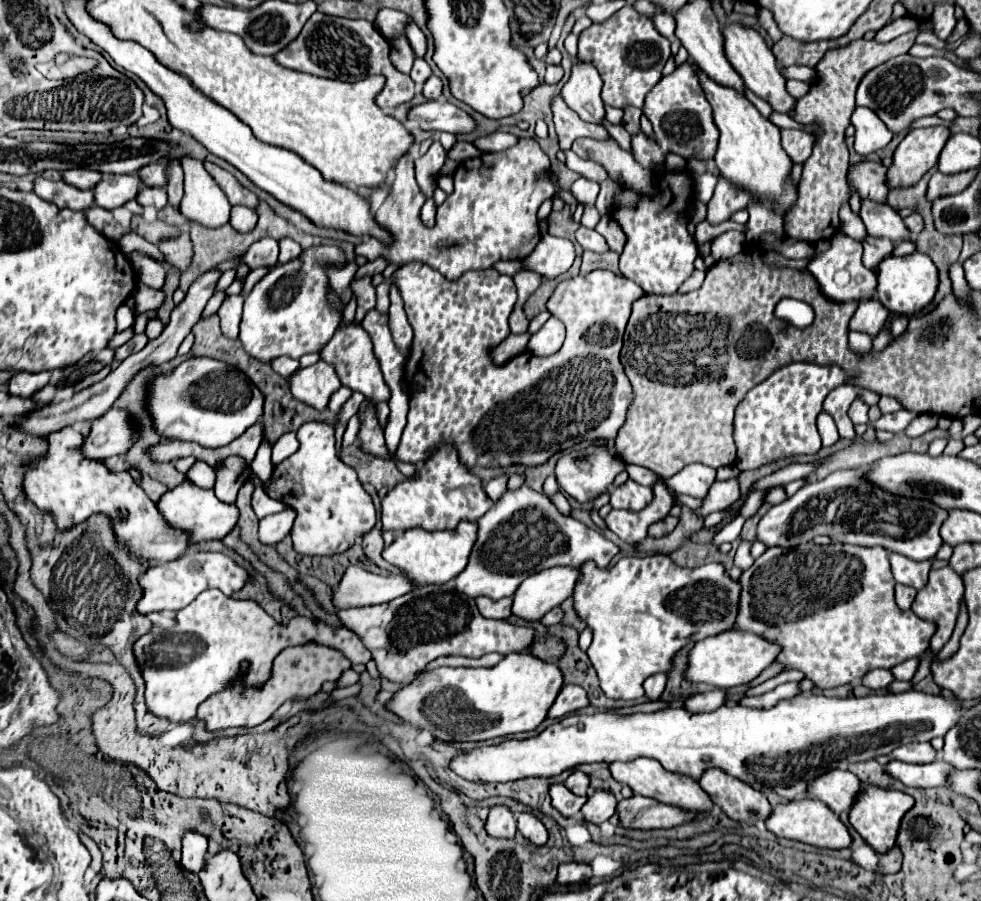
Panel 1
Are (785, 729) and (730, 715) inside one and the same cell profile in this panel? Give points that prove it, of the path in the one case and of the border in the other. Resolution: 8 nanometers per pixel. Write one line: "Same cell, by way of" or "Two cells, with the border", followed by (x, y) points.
Same cell, by way of (756, 731)

